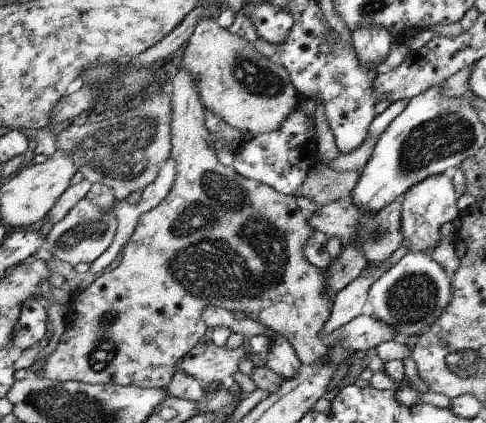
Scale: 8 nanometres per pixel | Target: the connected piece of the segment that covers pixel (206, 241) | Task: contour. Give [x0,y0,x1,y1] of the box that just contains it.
[37,67,334,388]

